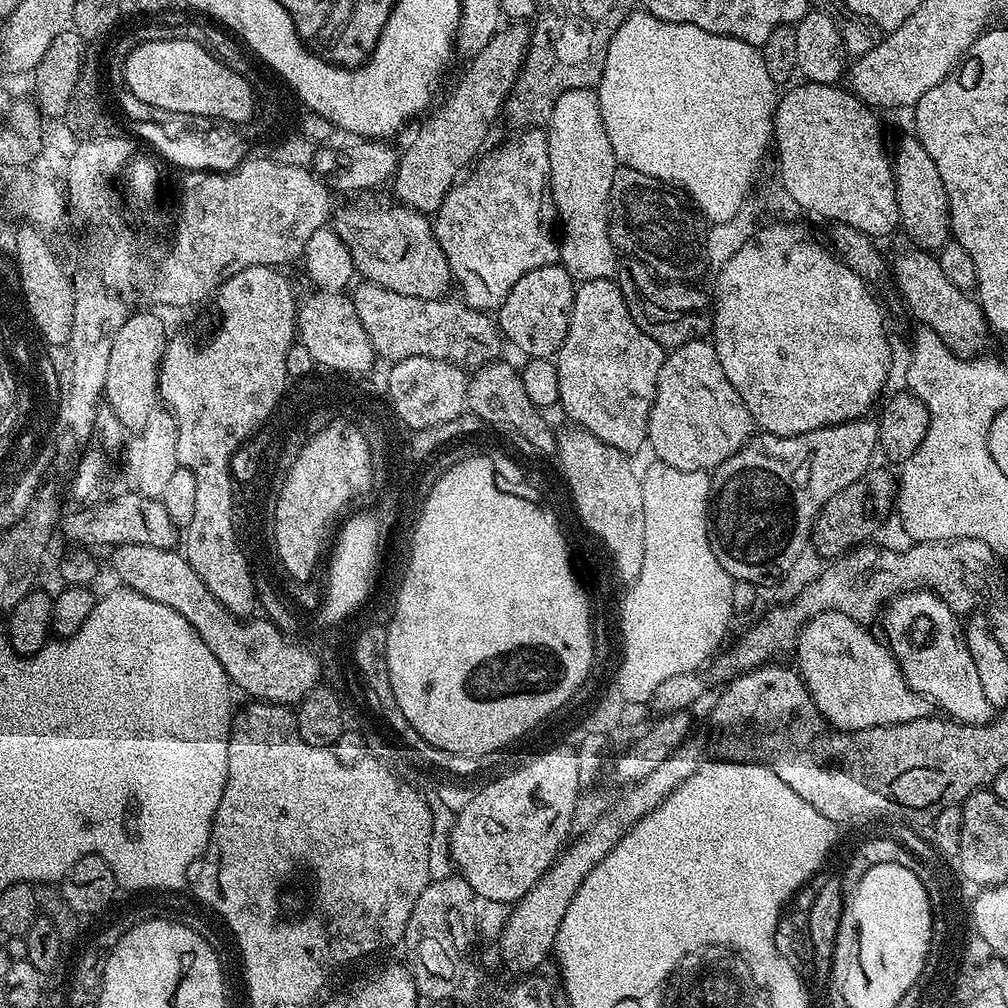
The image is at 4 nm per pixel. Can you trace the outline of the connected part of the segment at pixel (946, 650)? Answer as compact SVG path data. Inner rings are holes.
M932 590L905 591L889 600L882 612L884 628L892 640L902 639L911 630L912 623L923 616L932 623L932 637L925 644L908 648L898 656L909 688L923 693L941 713L953 720L962 724L989 724L994 718L994 709L990 702L986 702L986 693L978 679L978 669L964 637L965 625L944 597Z

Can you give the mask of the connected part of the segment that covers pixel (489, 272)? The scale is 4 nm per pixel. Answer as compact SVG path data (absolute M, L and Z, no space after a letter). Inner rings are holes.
M516 134L510 138L510 146L504 143L498 146L498 154L489 151L484 154L485 156L481 155L480 165L478 160L475 167L463 179L452 185L444 195L439 210L434 213L436 238L445 252L451 279L456 284L460 283L459 295L471 308L499 309L506 294L510 294L514 282L530 274L530 270L540 268L536 264L536 248L540 244L538 240L542 236L549 236L550 234L544 232L553 232L558 224L558 222L548 222L548 218L558 218L556 205L552 203L550 172L542 172L542 164L538 166L538 160L524 156L520 152L520 142L522 142L522 134Z

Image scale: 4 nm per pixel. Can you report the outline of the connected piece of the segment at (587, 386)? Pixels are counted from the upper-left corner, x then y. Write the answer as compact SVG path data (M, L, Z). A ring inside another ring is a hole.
M615 279L606 280L585 280L575 285L576 297L572 303L572 313L570 314L570 326L566 330L566 338L562 342L559 352L554 357L554 363L558 370L558 390L560 398L559 407L564 407L564 412L569 416L573 425L579 426L588 431L592 435L596 435L602 442L608 443L610 446L616 447L625 454L632 454L635 448L644 448L646 437L648 435L648 419L650 418L650 410L652 403L656 397L656 383L658 382L658 374L664 365L666 355L665 349L661 348L658 342L654 342L654 338L650 338L637 326L634 318L630 318L630 310L626 306L626 302L620 293L620 287L616 285Z

